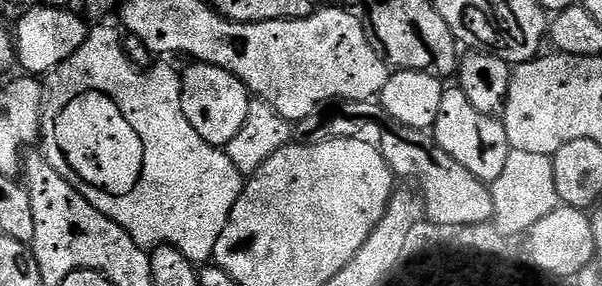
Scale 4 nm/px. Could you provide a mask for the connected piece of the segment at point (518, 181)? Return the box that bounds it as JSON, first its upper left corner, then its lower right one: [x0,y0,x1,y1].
[492,149,560,238]

